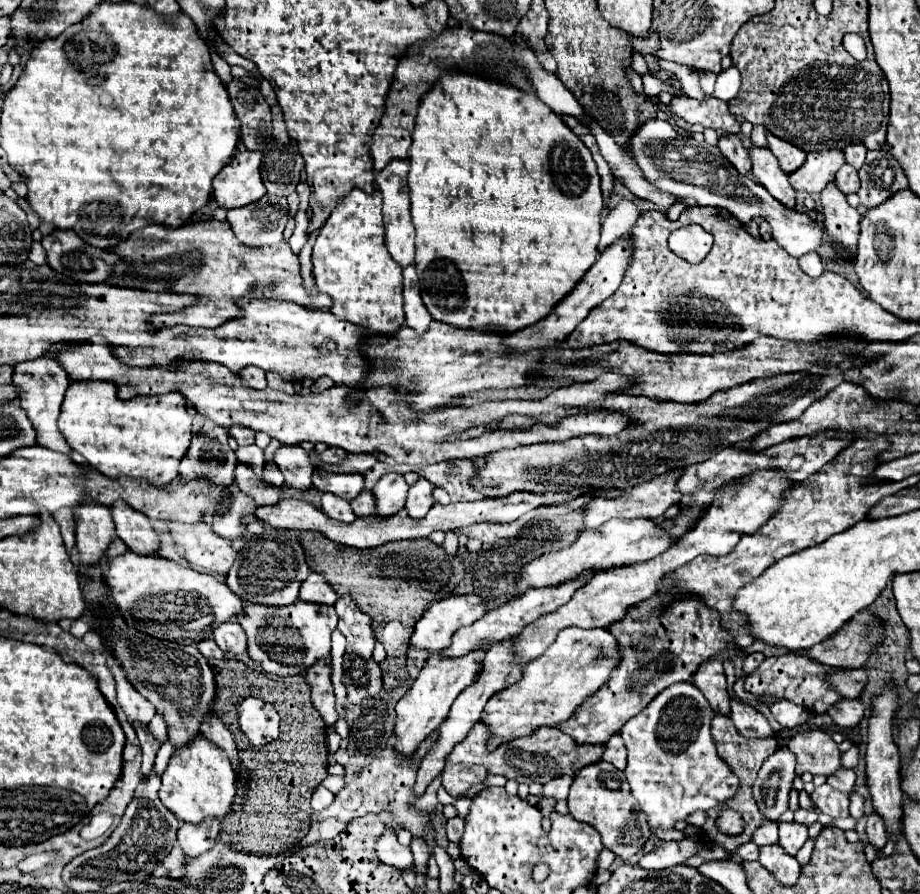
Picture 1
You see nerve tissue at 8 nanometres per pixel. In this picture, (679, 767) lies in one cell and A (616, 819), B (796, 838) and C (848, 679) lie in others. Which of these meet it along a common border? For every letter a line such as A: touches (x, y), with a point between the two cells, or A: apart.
A: touches (637, 801)
B: apart
C: apart

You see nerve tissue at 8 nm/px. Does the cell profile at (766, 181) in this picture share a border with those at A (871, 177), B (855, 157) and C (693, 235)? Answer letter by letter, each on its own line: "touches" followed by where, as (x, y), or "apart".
A: apart
B: apart
C: apart

